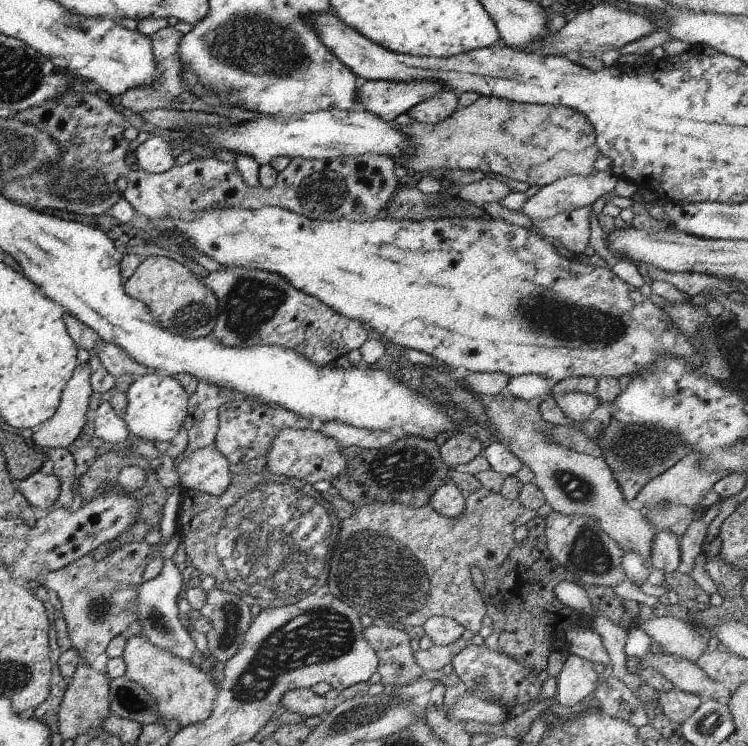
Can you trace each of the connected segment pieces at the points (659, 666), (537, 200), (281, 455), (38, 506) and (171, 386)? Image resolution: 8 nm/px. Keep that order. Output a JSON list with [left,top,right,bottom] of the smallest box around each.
[[642,651,732,700],[520,172,618,220],[265,427,347,487],[16,472,60,514],[123,372,189,444]]

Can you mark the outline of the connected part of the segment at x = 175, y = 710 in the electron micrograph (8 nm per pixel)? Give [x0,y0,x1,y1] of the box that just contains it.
[123,634,219,728]

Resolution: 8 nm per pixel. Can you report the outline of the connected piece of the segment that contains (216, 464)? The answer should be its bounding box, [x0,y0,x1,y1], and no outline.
[177,447,233,496]

